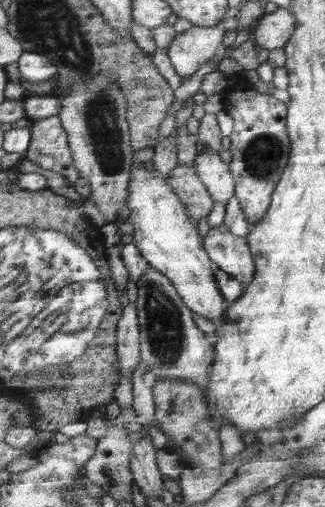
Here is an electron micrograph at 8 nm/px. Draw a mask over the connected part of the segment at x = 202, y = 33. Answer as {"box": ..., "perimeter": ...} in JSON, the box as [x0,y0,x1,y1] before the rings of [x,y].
{"box":[167,26,226,79],"perimeter":[[[193,26],[187,32],[178,33],[167,53],[178,76],[184,79],[197,74],[221,50],[226,33],[223,26]]]}

